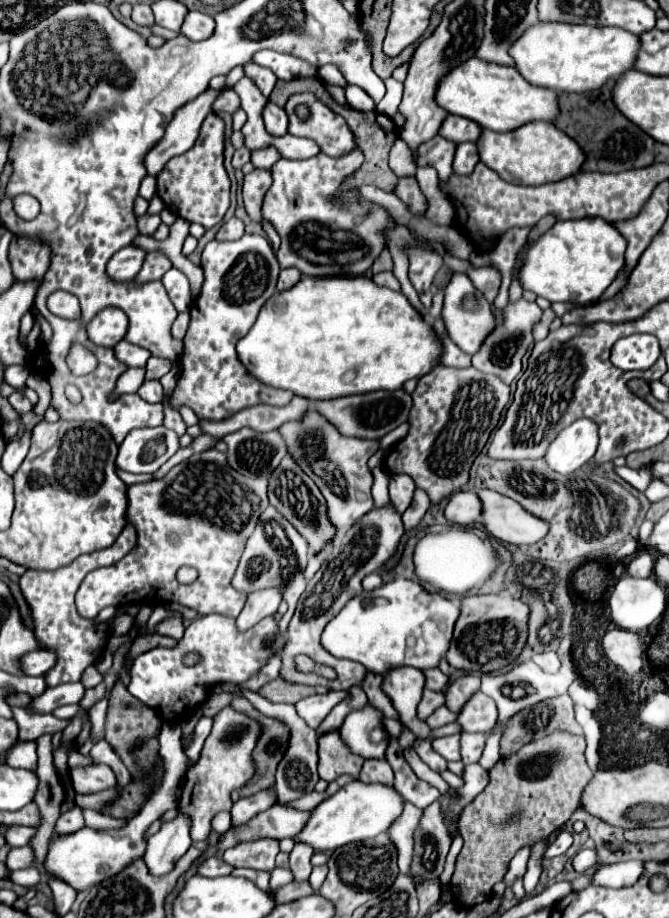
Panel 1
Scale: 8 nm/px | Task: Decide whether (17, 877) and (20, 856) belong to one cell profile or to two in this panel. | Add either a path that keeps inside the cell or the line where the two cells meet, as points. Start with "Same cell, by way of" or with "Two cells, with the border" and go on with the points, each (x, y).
Two cells, with the border (11, 871), (25, 869), (26, 867), (37, 867), (38, 871), (40, 871), (42, 875)

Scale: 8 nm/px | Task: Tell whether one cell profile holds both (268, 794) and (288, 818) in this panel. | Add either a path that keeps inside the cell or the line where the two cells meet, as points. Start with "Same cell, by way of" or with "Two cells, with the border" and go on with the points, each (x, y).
Two cells, with the border (231, 826), (247, 823), (254, 815), (258, 815), (258, 813), (273, 807), (277, 802)

